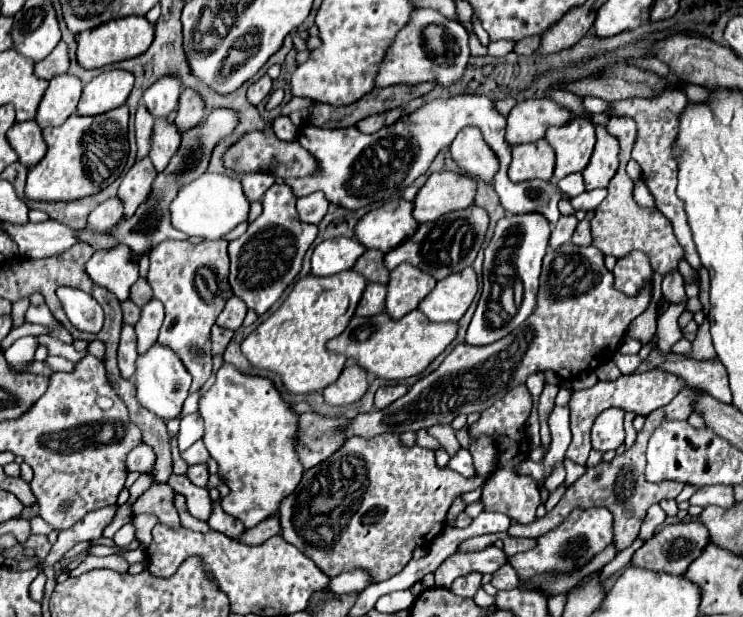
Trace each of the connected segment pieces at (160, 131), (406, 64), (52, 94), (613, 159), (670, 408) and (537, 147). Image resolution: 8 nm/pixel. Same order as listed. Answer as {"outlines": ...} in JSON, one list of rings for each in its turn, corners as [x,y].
{"outlines":[[[[155,118],[155,134],[151,134],[151,152],[149,158],[157,172],[161,172],[169,158],[179,148],[179,132],[175,130],[175,122],[169,122],[167,118]]],[[[415,8],[411,12],[411,22],[399,30],[387,48],[387,56],[383,56],[383,66],[379,66],[379,74],[375,74],[375,88],[385,88],[393,84],[419,84],[427,80],[435,80],[437,84],[451,84],[463,76],[463,70],[469,62],[469,44],[467,30],[435,10]]],[[[63,74],[53,78],[41,98],[35,122],[41,128],[61,126],[77,110],[81,90],[83,90],[83,84],[75,76]]],[[[597,124],[595,132],[597,132],[597,144],[587,168],[583,170],[583,180],[587,190],[607,188],[609,180],[613,178],[619,166],[619,160],[617,160],[619,140],[611,136],[603,124]]],[[[686,386],[667,406],[651,412],[647,416],[647,422],[643,426],[643,430],[637,434],[633,446],[629,450],[625,450],[623,454],[617,454],[611,462],[601,462],[593,468],[587,468],[585,474],[567,488],[565,496],[559,500],[559,504],[547,512],[543,518],[535,518],[535,522],[523,526],[519,522],[513,522],[509,526],[509,534],[511,536],[525,536],[525,538],[537,538],[545,532],[549,532],[551,528],[555,528],[575,506],[579,508],[589,508],[589,506],[607,506],[609,512],[613,514],[615,520],[615,546],[617,550],[625,550],[627,546],[631,546],[631,542],[637,538],[639,534],[639,526],[645,518],[645,512],[651,504],[661,502],[663,498],[677,498],[677,494],[683,490],[681,482],[647,482],[643,478],[643,470],[645,470],[645,450],[647,450],[647,442],[651,438],[651,434],[655,432],[655,428],[659,428],[663,422],[673,422],[673,420],[687,420],[689,414],[693,412],[693,400],[697,392],[704,392],[698,387]]],[[[547,140],[531,142],[531,144],[515,144],[513,158],[509,166],[511,182],[527,182],[533,178],[551,180],[555,166],[553,148]]]]}

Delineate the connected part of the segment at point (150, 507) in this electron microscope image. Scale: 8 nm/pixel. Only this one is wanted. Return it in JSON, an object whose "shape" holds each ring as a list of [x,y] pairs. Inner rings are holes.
{"shape":[[[155,482],[151,484],[151,488],[147,492],[143,492],[133,504],[131,504],[131,514],[153,514],[157,516],[159,524],[163,526],[171,526],[171,528],[181,528],[179,522],[179,514],[175,510],[175,491],[167,484]]]}

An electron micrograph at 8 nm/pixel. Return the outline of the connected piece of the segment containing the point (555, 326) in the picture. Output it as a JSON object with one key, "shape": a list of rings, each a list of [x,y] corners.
{"shape":[[[571,242],[559,246],[559,250],[547,250],[543,258],[543,270],[541,270],[541,284],[537,294],[537,308],[533,310],[531,318],[527,318],[521,326],[517,326],[507,338],[501,338],[499,342],[487,344],[487,346],[471,346],[471,344],[457,344],[451,354],[445,356],[441,366],[433,370],[431,374],[419,378],[405,396],[401,396],[395,404],[375,410],[375,412],[363,412],[357,414],[347,426],[341,428],[341,432],[353,432],[353,436],[373,438],[383,432],[407,432],[407,430],[419,430],[429,428],[433,424],[451,424],[457,414],[471,414],[471,412],[483,412],[489,408],[495,400],[503,398],[507,390],[513,386],[519,386],[527,380],[527,376],[539,372],[539,370],[553,370],[563,380],[571,380],[569,376],[575,376],[583,370],[593,370],[605,362],[609,362],[615,354],[615,348],[623,342],[627,328],[633,318],[643,314],[647,306],[653,300],[653,282],[645,282],[643,288],[635,296],[627,296],[619,292],[613,286],[613,272],[605,268],[605,256],[595,246],[575,246]]]}

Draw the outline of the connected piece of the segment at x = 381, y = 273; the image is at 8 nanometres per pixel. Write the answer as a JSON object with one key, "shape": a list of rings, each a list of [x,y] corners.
{"shape":[[[365,250],[365,254],[359,256],[359,260],[355,262],[353,270],[359,272],[367,282],[387,284],[389,280],[389,270],[383,266],[383,252]]]}

